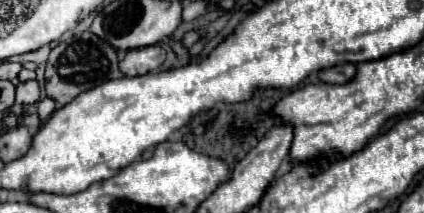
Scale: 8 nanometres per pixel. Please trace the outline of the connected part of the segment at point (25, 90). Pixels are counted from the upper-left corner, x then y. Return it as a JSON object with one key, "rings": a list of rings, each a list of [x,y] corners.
{"rings":[[[26,81],[16,85],[16,103],[36,103],[40,97],[40,87],[36,81]]]}

